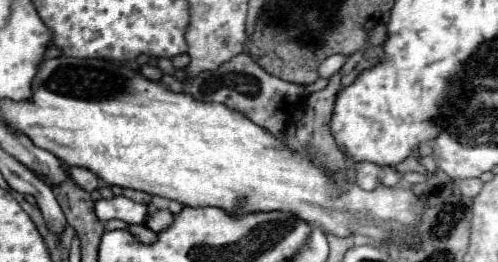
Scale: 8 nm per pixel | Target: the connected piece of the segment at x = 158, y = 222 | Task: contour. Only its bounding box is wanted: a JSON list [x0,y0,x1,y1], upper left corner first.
[147,210,173,232]

